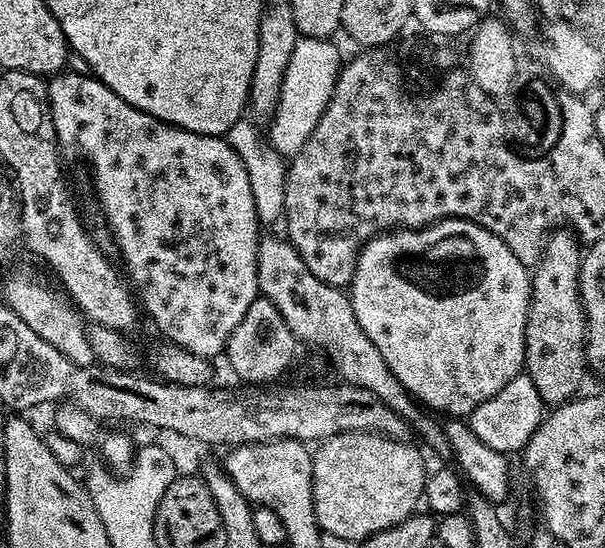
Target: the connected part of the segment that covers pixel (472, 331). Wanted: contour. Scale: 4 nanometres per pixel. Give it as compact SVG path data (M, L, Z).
M450 218L435 220L432 224L421 228L386 230L374 234L362 243L357 253L357 264L353 267L352 288L349 301L363 334L367 334L371 342L375 342L375 350L383 354L383 362L387 362L391 374L399 378L399 382L408 390L409 395L434 413L446 412L445 416L449 418L468 417L469 413L475 410L475 406L487 402L487 398L495 395L512 376L522 371L525 363L525 317L529 312L531 276L526 265L519 262L516 254L499 237L488 232L483 226L472 224L469 220Z

